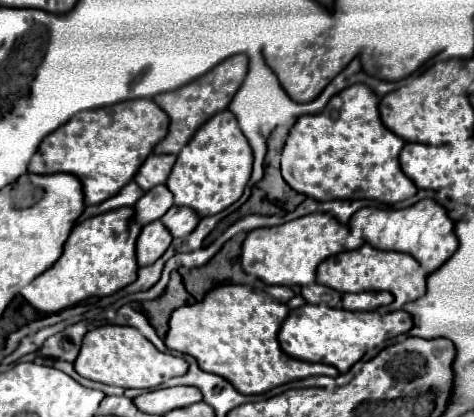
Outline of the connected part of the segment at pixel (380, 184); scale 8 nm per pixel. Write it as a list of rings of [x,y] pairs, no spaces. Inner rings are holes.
[[[355,83],[335,95],[329,105],[317,115],[303,115],[293,125],[287,143],[281,153],[281,173],[283,179],[291,189],[313,197],[317,201],[331,201],[331,199],[375,199],[379,203],[395,205],[411,195],[417,193],[415,183],[401,171],[399,167],[399,153],[405,141],[389,131],[377,109],[379,97],[363,83]]]

